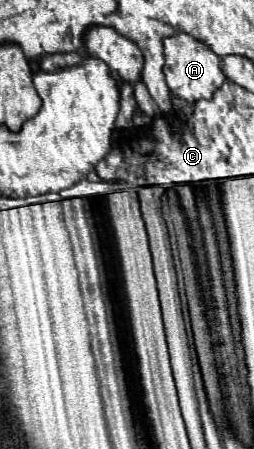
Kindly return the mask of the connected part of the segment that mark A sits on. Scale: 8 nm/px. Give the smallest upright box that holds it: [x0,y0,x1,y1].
[164,32,226,102]

